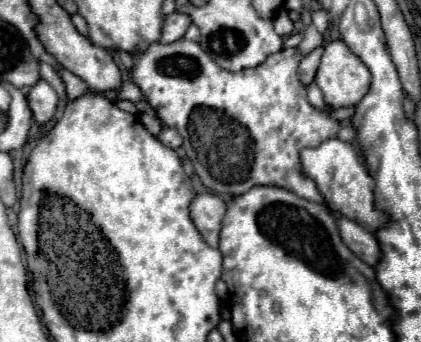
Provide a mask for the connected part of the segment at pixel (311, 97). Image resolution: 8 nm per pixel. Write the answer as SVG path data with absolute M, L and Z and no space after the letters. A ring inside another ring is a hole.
M314 82L308 86L308 102L310 102L314 108L320 108L320 110L330 109L327 104L324 104L322 92L320 92L320 88L318 88Z

